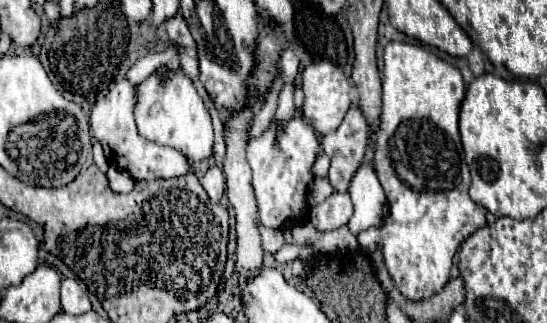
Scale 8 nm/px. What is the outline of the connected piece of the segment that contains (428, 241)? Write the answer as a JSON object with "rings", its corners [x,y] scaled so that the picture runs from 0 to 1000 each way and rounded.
{"rings":[[[711,130],[704,142],[704,211],[700,211],[700,353],[697,353],[697,396],[693,396],[693,427],[689,427],[689,464],[686,464],[686,533],[689,551],[704,588],[707,625],[711,625],[711,669],[704,681],[704,693],[697,693],[693,706],[675,706],[653,728],[656,774],[664,783],[684,780],[687,752],[700,762],[700,793],[704,793],[704,824],[715,848],[715,861],[722,867],[729,904],[748,923],[748,929],[773,929],[784,923],[792,910],[799,910],[821,867],[821,836],[824,836],[824,805],[839,768],[839,755],[865,724],[872,706],[887,700],[887,650],[868,632],[857,613],[857,570],[861,570],[861,545],[857,545],[857,520],[850,502],[850,477],[843,458],[843,427],[839,427],[839,334],[843,316],[850,303],[850,260],[846,241],[839,229],[839,217],[817,192],[810,192],[806,180],[799,180],[792,161],[773,139],[740,136],[740,130]]]}

